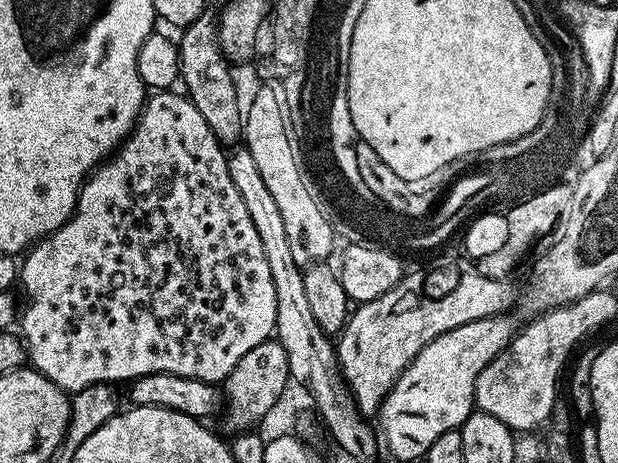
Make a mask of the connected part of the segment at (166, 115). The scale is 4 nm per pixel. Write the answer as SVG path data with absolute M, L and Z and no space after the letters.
M156 90L145 99L140 117L124 143L81 186L76 208L69 220L51 236L43 237L31 245L23 257L25 260L19 265L18 284L19 287L24 287L24 292L28 295L28 305L25 308L23 305L19 313L18 332L24 341L27 359L31 367L50 378L50 382L54 382L66 393L81 392L91 384L112 384L116 380L131 382L139 376L159 372L198 378L219 385L254 346L273 335L278 302L274 299L274 282L270 278L270 266L266 262L258 230L254 230L254 222L250 222L250 214L242 202L242 194L238 194L238 186L230 182L225 149L210 130L206 118L198 114L187 95L177 92Z

